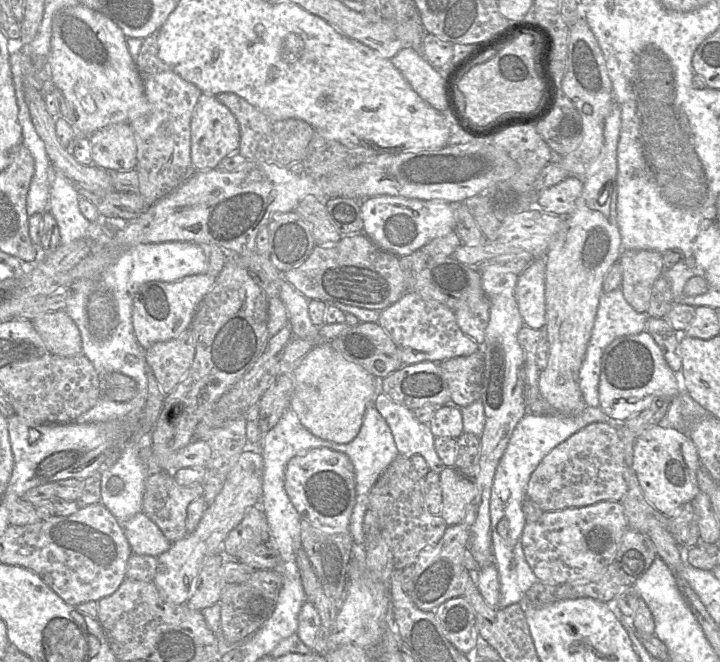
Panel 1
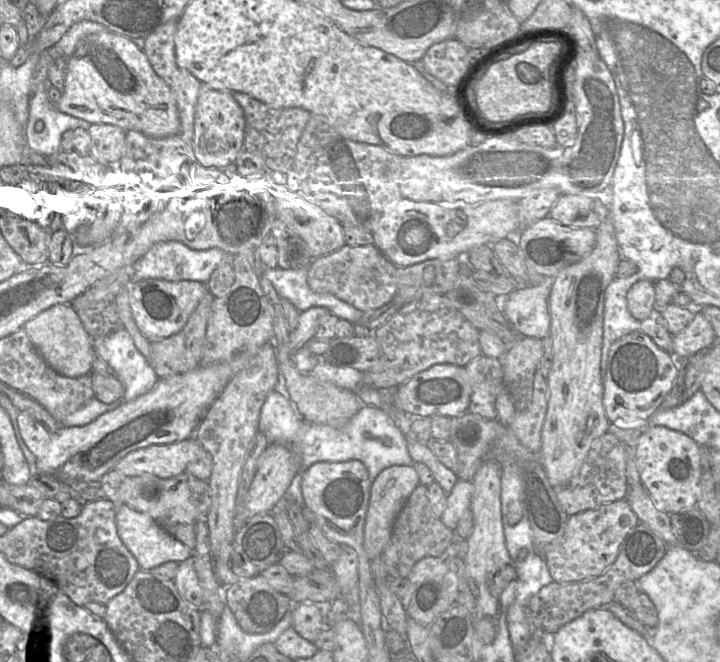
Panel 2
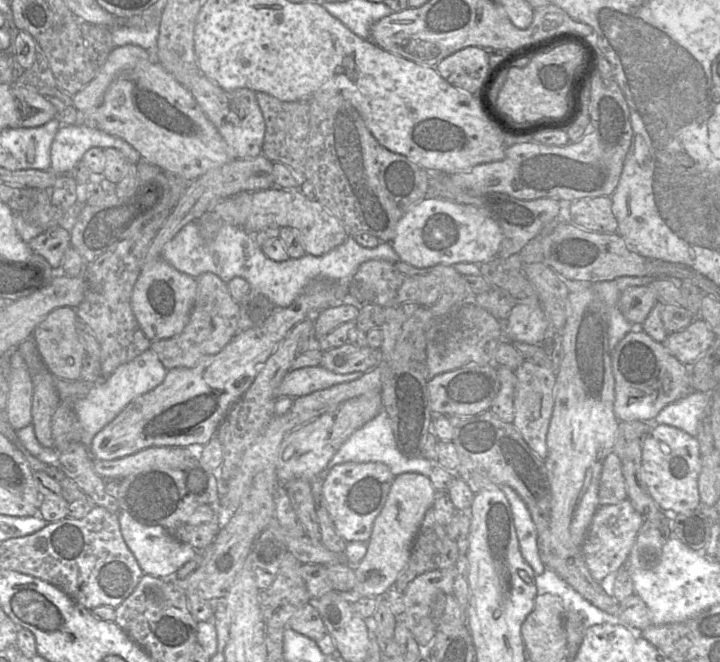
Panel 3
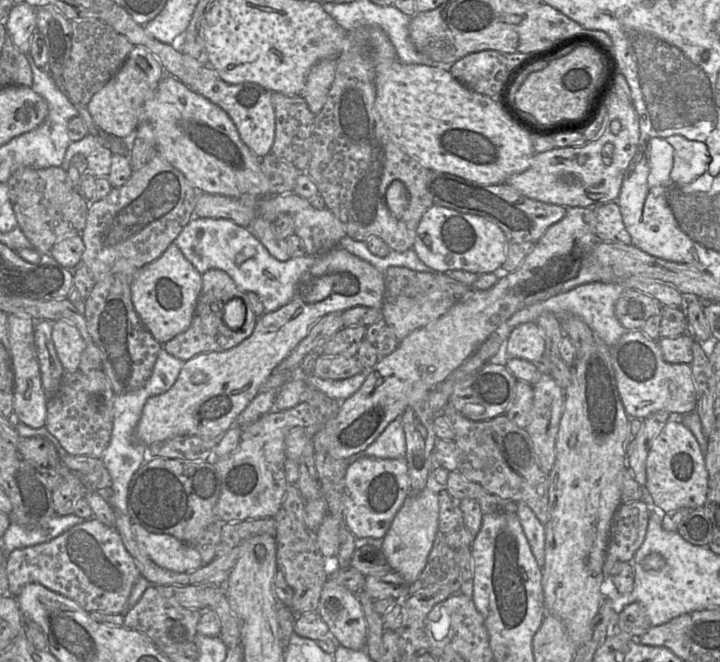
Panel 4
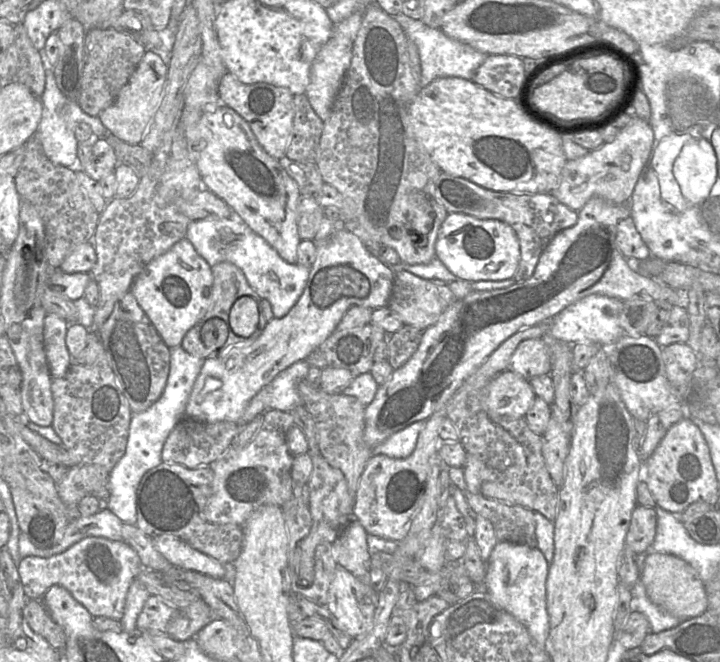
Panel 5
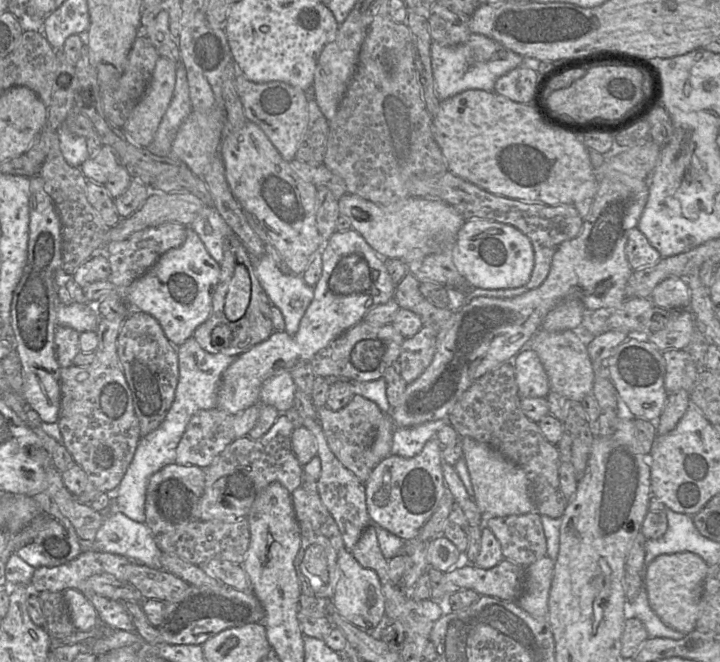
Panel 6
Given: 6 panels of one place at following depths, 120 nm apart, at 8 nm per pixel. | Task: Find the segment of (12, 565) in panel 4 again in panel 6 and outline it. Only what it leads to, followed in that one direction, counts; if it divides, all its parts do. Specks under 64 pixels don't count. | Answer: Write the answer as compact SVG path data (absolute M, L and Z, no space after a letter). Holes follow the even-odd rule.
M84 550L77 558L62 565L35 568L31 585L35 593L77 589L81 582L96 574L111 574L122 580L122 566L132 562L124 556L97 550ZM83 593L98 613L100 624L109 628L135 632L133 625L124 605L117 600L108 599L95 593Z

